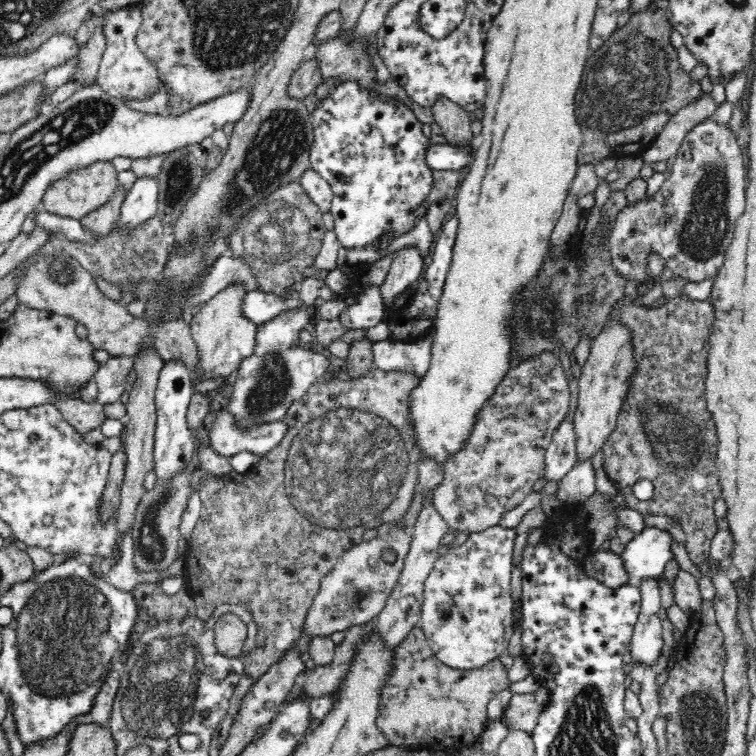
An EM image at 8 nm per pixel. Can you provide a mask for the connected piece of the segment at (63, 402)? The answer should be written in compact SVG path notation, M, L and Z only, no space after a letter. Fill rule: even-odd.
M58 398L55 402L57 408L62 412L64 418L74 425L81 434L86 434L106 420L104 405L94 399L86 402L80 398Z

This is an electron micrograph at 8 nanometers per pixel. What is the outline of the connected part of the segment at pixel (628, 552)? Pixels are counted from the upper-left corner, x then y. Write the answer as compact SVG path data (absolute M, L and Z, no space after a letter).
M657 527L646 528L630 540L620 555L633 583L646 576L659 578L667 571L674 561L672 543L670 532Z

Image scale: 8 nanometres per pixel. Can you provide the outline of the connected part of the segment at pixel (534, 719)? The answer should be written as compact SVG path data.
M533 693L513 694L501 720L510 731L524 730L532 736L543 710Z

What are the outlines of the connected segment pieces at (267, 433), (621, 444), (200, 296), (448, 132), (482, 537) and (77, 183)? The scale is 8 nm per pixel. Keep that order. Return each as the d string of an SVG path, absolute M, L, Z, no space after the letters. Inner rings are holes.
M226 406L213 411L214 420L208 428L208 448L218 454L233 457L235 454L248 451L262 457L274 448L286 434L284 421L260 422L248 428L240 426Z
M674 296L660 308L650 306L617 306L617 315L633 331L633 345L637 351L638 374L631 384L628 396L622 405L617 422L603 446L603 469L623 495L625 506L640 512L643 516L666 515L677 517L684 528L688 542L688 554L692 562L702 564L708 560L710 544L718 531L712 504L722 496L718 482L718 467L715 465L718 437L713 430L710 413L706 410L704 380L707 374L709 344L712 340L715 312L713 305L688 296ZM639 480L650 480L654 486L649 500L634 497L632 486Z
M227 254L222 259L218 258L212 272L205 278L205 282L198 287L198 292L190 296L190 310L196 305L202 305L214 297L219 290L226 288L230 282L245 282L249 291L260 291L258 279L254 275L254 269L248 265L244 257L234 257L234 254Z
M436 96L430 106L436 124L441 128L441 134L450 144L468 144L474 139L472 121L468 111L447 96Z
M500 524L483 530L482 532L469 533L467 540L457 548L447 548L443 556L438 556L430 570L430 574L424 580L423 603L421 606L421 615L419 616L419 626L426 635L429 647L433 650L436 658L447 664L448 667L469 671L480 668L488 664L491 660L498 658L502 653L506 653L510 636L514 629L514 608L513 593L511 592L511 572L512 572L512 554L514 548L514 538L516 538L515 529L504 529Z
M98 160L82 168L72 168L66 176L60 176L52 184L48 184L42 196L41 208L49 213L79 220L98 206L106 204L108 198L114 194L118 184L117 170L110 161Z

